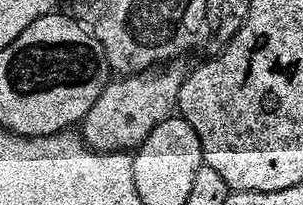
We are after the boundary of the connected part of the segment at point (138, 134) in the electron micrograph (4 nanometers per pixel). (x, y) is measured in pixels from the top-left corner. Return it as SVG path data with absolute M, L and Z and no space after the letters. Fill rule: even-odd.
M172 62L155 74L120 76L109 82L83 118L82 139L85 145L98 152L128 152L139 148L146 134L150 134L158 122L173 115L178 90L186 75L185 69L180 69L180 66Z

